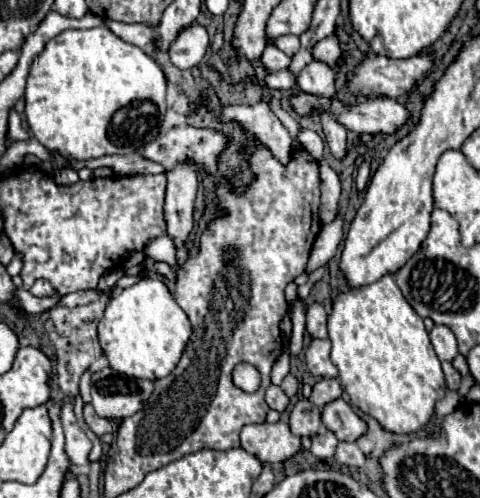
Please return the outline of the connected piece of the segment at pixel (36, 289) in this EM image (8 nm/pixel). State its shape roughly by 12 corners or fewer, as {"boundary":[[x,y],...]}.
{"boundary":[[36,280],[30,288],[34,296],[54,296],[48,280]]}

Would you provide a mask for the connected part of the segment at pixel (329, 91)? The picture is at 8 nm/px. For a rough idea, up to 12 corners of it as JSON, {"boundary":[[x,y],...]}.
{"boundary":[[312,60],[298,86],[308,94],[332,98],[336,70]]}

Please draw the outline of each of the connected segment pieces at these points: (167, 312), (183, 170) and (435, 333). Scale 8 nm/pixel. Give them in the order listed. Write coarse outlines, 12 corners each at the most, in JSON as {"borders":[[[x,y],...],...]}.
{"borders":[[[144,278],[98,324],[120,374],[176,368],[190,332],[168,286]],[[196,168],[166,172],[166,234],[182,248],[194,226]],[[434,326],[430,342],[442,362],[458,356],[450,328]]]}

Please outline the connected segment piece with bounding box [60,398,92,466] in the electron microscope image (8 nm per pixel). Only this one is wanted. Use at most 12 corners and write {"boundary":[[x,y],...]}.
{"boundary":[[70,398],[62,400],[66,454],[76,466],[88,464],[92,440],[76,422]]}

